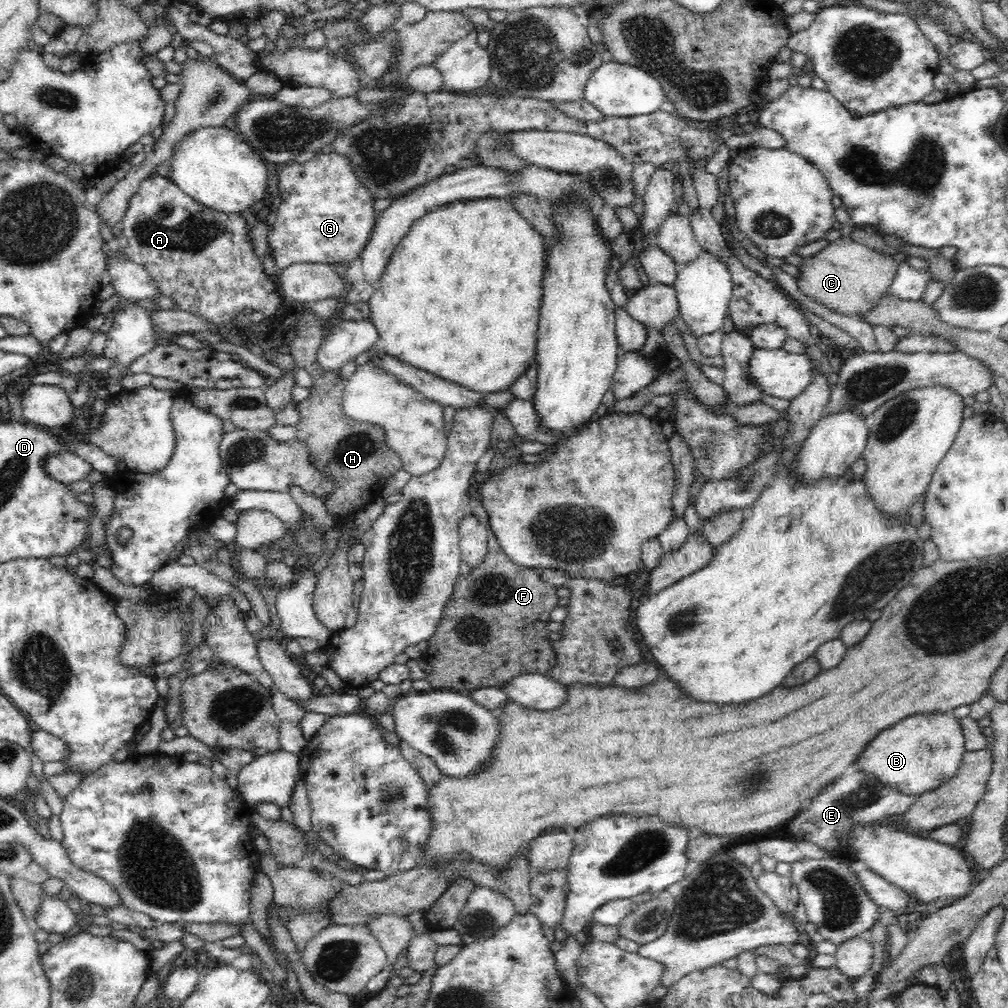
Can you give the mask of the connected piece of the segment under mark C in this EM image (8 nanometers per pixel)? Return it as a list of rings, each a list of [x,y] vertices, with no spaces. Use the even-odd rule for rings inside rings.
[[[840,237],[830,241],[816,254],[804,257],[804,262],[798,266],[796,284],[800,292],[804,292],[808,298],[822,304],[830,312],[856,316],[868,312],[882,296],[887,294],[899,268],[900,264],[894,260],[894,255],[874,252],[848,237]]]

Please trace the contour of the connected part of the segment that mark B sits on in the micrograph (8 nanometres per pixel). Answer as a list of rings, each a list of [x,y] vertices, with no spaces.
[[[918,714],[880,732],[855,763],[880,785],[921,795],[954,778],[966,752],[962,724],[953,714]]]

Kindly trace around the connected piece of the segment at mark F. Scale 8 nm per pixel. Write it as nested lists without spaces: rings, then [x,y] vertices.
[[[490,532],[490,534],[492,534],[492,536],[487,540],[488,550],[481,564],[477,567],[472,567],[469,574],[461,575],[455,580],[455,591],[452,592],[451,598],[447,600],[448,604],[447,607],[444,608],[444,616],[443,619],[440,620],[440,626],[438,626],[438,630],[434,632],[434,636],[427,641],[428,648],[422,659],[432,666],[432,672],[430,672],[430,675],[425,679],[430,683],[431,690],[450,689],[452,691],[462,691],[476,690],[476,688],[490,688],[490,686],[500,688],[502,684],[511,683],[508,682],[508,680],[514,678],[514,676],[529,673],[546,674],[550,668],[556,666],[556,650],[554,650],[554,641],[556,638],[548,630],[547,623],[551,621],[551,612],[558,606],[557,601],[559,597],[556,595],[557,588],[543,581],[542,577],[539,575],[538,568],[524,567],[512,562],[512,560],[504,554],[494,533]]]

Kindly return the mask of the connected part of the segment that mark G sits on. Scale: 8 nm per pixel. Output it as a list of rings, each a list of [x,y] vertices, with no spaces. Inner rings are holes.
[[[334,152],[316,153],[312,160],[304,164],[285,164],[280,170],[280,196],[282,200],[278,206],[276,220],[267,236],[278,271],[297,263],[350,264],[360,258],[375,227],[372,204],[376,197],[372,197],[372,190],[363,184],[348,157]]]

